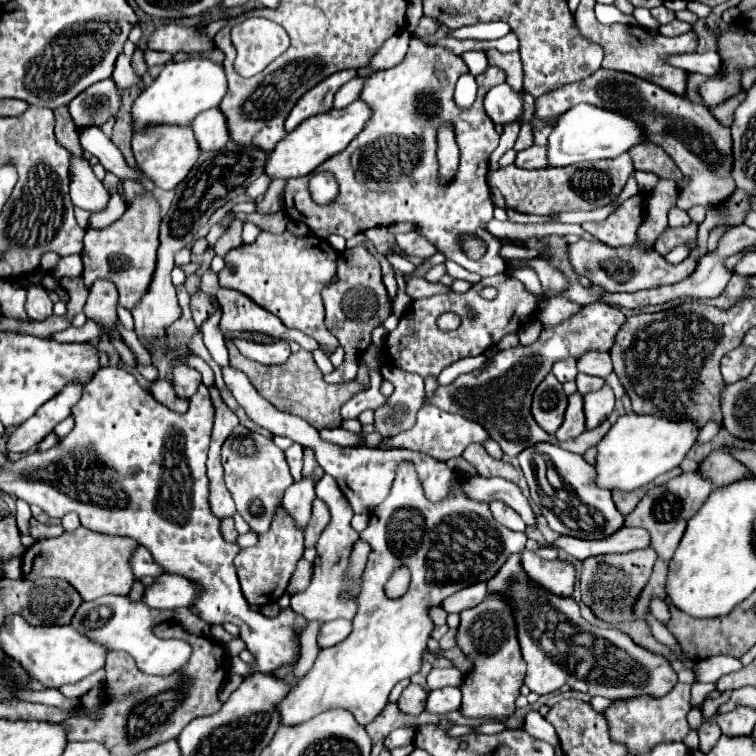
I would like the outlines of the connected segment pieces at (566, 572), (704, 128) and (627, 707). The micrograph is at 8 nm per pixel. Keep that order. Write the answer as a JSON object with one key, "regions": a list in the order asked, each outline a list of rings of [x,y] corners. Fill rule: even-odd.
{"regions":[[[[524,554],[522,558],[524,570],[532,580],[538,584],[544,584],[550,592],[556,592],[558,596],[570,596],[572,584],[576,580],[576,568],[570,562],[564,560],[544,560],[536,554]]],[[[600,68],[594,76],[588,76],[582,82],[572,82],[564,88],[558,88],[556,92],[540,96],[536,100],[536,118],[556,118],[580,102],[588,102],[600,108],[612,108],[618,112],[628,112],[628,116],[640,120],[640,124],[646,130],[646,140],[660,144],[674,158],[682,174],[690,178],[688,186],[678,196],[678,208],[692,208],[696,204],[704,208],[718,208],[736,190],[736,182],[732,180],[734,158],[730,128],[718,124],[710,110],[706,110],[704,106],[692,104],[684,96],[668,92],[632,74]]],[[[678,682],[664,700],[660,698],[638,698],[638,700],[620,700],[614,702],[604,716],[610,722],[610,736],[612,740],[620,740],[628,746],[630,754],[644,754],[650,752],[656,744],[684,740],[690,726],[686,714],[690,710],[691,685]]]]}

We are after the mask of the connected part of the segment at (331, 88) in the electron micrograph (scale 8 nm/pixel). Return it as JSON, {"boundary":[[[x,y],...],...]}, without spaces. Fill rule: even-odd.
{"boundary":[[[356,70],[336,72],[336,76],[328,76],[328,80],[320,82],[320,86],[312,88],[310,92],[306,92],[306,96],[300,98],[300,102],[296,104],[296,108],[292,108],[290,116],[286,118],[286,132],[292,132],[300,122],[304,122],[310,116],[328,112],[332,108],[334,94],[338,92],[338,88],[342,88],[356,74],[358,74]]]}

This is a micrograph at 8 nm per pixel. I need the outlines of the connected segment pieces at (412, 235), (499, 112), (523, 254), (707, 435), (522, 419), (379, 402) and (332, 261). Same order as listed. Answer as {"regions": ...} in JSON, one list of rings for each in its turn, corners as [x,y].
{"regions":[[[[408,232],[408,234],[396,234],[398,238],[398,246],[410,254],[410,256],[420,256],[420,258],[430,258],[438,252],[438,248],[428,242],[424,236],[416,234],[416,232]]],[[[500,84],[486,94],[484,108],[496,124],[504,126],[504,124],[520,122],[524,110],[522,92],[514,92],[508,84]]],[[[507,244],[500,249],[500,256],[506,261],[513,259],[532,259],[538,257],[539,252],[534,249]]],[[[713,420],[709,421],[705,426],[700,429],[697,442],[709,442],[713,437],[715,437],[719,433],[721,427],[721,424]]],[[[608,304],[582,306],[582,310],[564,324],[556,328],[544,328],[540,338],[532,346],[516,346],[510,350],[502,350],[482,368],[458,376],[448,386],[438,386],[434,396],[426,396],[426,404],[438,406],[444,412],[460,414],[468,420],[482,424],[482,428],[492,440],[500,444],[506,456],[518,456],[522,450],[540,442],[558,444],[558,438],[548,436],[530,414],[530,402],[536,386],[552,370],[552,364],[562,358],[580,358],[584,352],[590,350],[608,352],[612,348],[612,338],[625,320],[626,317],[619,308]]],[[[374,370],[370,376],[372,376],[372,378],[370,378],[370,390],[358,392],[356,396],[352,396],[352,398],[342,406],[342,418],[344,418],[344,420],[348,420],[348,418],[358,418],[360,412],[364,412],[364,410],[368,410],[368,408],[376,410],[376,408],[382,408],[384,404],[388,404],[388,398],[382,396],[380,390],[378,390],[378,388],[380,388],[380,382],[383,380],[382,374],[380,374],[378,370]]],[[[260,232],[254,244],[234,248],[224,256],[226,266],[218,274],[218,280],[220,286],[244,292],[256,304],[276,314],[288,328],[302,330],[332,352],[338,348],[338,340],[324,326],[324,306],[320,292],[334,280],[336,260],[338,252],[322,238],[296,238],[290,232]]]]}

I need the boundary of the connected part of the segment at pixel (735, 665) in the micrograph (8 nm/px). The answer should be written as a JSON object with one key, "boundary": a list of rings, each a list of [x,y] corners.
{"boundary":[[[716,656],[708,660],[698,660],[694,666],[694,674],[698,682],[718,682],[724,674],[740,670],[742,662],[732,656]]]}

